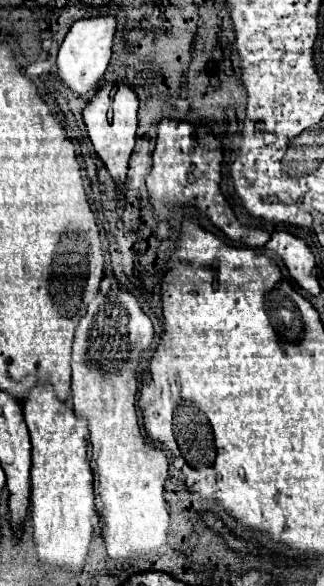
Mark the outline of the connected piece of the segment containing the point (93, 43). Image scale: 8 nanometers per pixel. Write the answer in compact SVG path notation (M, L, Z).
M95 17L75 21L73 27L69 29L57 53L57 69L59 69L57 77L73 95L81 99L91 99L91 95L99 89L99 83L111 59L111 43L115 27L117 27L115 17Z

